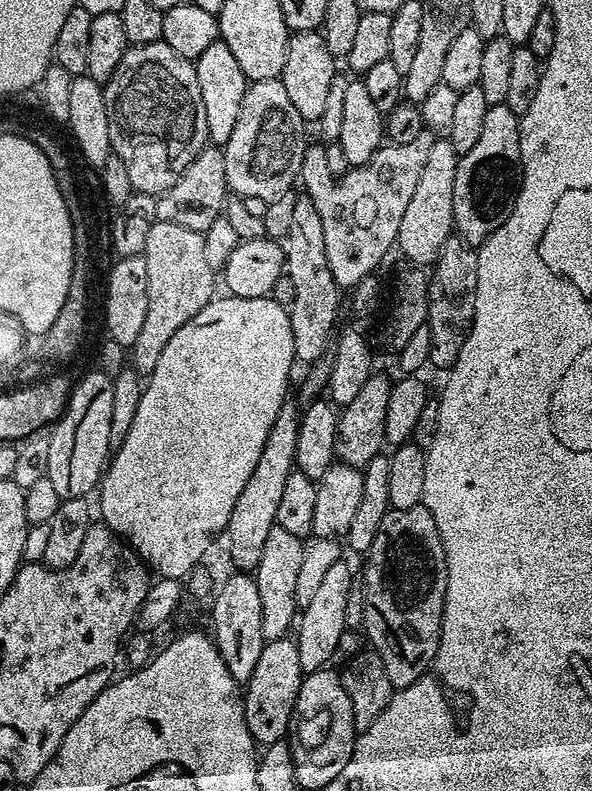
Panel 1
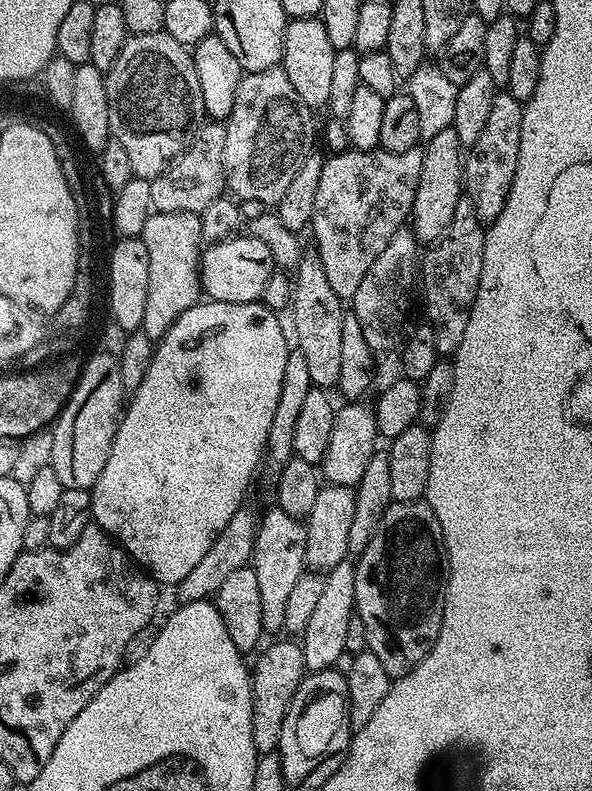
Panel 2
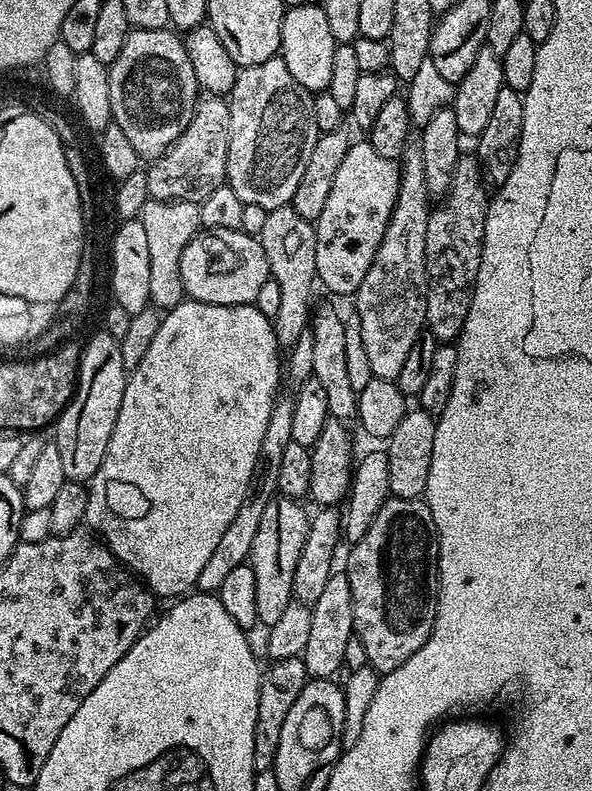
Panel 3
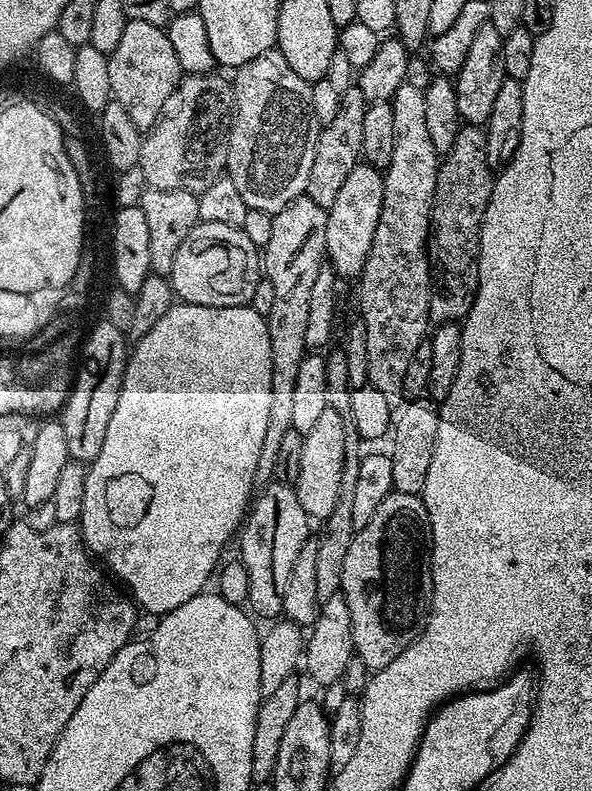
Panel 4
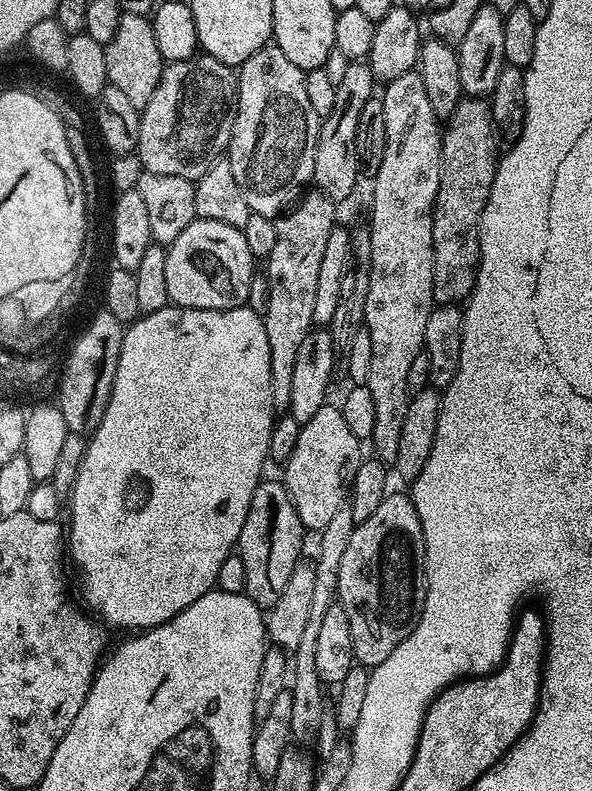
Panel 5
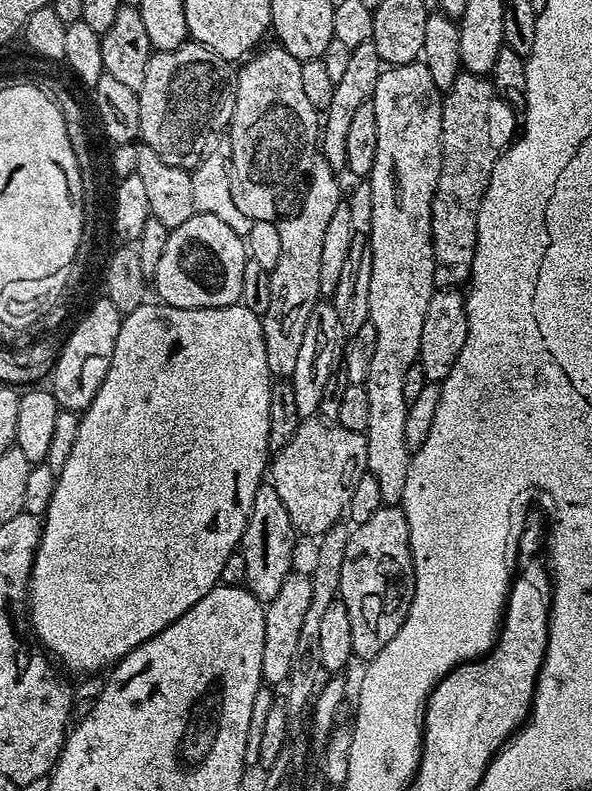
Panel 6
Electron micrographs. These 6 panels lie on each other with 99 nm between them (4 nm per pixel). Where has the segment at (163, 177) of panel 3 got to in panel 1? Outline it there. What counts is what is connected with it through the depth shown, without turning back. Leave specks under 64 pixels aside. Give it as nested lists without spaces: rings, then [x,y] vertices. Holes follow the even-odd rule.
[[[205,146],[182,170],[178,182],[156,197],[156,219],[174,222],[174,226],[186,226],[186,230],[205,232],[220,216],[225,215],[230,200],[230,189],[226,182],[226,158],[220,146]]]

